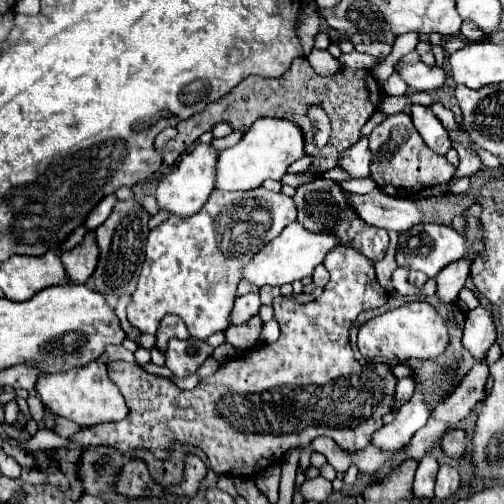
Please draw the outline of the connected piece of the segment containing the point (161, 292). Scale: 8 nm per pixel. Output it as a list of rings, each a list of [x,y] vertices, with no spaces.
[[[265,187],[237,193],[213,189],[199,213],[193,217],[169,217],[149,233],[143,271],[127,307],[129,323],[141,333],[155,333],[165,315],[177,315],[197,339],[225,331],[245,261],[251,261],[295,219],[293,199],[283,193],[273,193]]]

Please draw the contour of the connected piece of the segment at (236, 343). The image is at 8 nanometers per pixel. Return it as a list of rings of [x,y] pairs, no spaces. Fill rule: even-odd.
[[[255,315],[255,317],[251,317],[243,325],[229,327],[225,331],[225,341],[231,343],[235,349],[251,349],[259,341],[261,327],[263,327],[263,323],[261,323],[259,315]]]

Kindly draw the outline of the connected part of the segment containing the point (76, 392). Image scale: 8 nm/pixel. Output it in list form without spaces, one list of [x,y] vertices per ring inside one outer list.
[[[91,361],[81,369],[71,369],[69,373],[53,373],[45,375],[37,381],[37,393],[41,401],[59,417],[75,421],[77,425],[99,425],[109,421],[121,421],[127,417],[127,405],[115,387],[115,383],[107,375],[107,367],[103,363]]]

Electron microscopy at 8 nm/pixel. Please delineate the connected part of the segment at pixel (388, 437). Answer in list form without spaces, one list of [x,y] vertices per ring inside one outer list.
[[[415,393],[411,401],[395,413],[393,423],[383,425],[377,433],[373,433],[371,445],[379,451],[399,451],[427,423],[427,419],[429,407],[425,405],[421,393]]]

